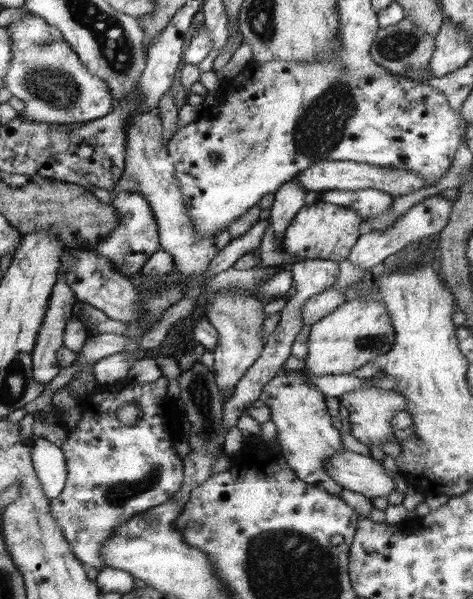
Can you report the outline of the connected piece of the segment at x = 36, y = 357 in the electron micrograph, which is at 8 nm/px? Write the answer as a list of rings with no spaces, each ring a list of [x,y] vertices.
[[[58,275],[31,356],[33,381],[38,384],[49,384],[59,373],[56,355],[63,345],[66,322],[73,316],[72,308],[76,302],[68,279],[64,275]]]

